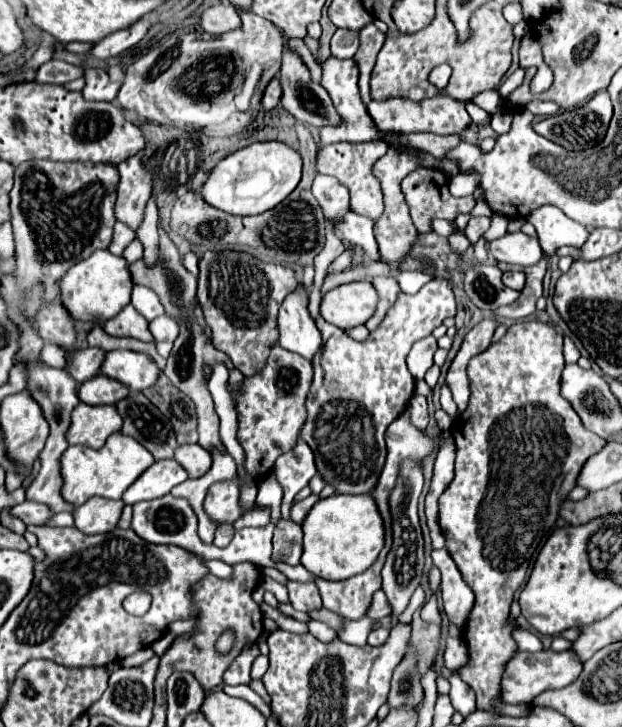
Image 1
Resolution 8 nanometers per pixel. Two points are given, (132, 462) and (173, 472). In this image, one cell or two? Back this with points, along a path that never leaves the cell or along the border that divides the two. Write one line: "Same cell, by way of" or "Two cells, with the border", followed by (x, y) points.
Two cells, with the border (121, 501), (126, 490), (144, 471), (153, 466), (155, 461)

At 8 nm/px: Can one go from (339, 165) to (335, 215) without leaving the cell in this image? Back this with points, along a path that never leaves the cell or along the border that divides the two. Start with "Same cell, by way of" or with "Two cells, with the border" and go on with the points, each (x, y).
Two cells, with the border (317, 173), (333, 176), (334, 178), (337, 178), (344, 186), (346, 186), (346, 188), (348, 188), (350, 193), (350, 212)

